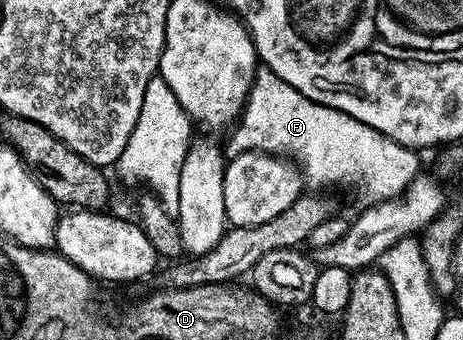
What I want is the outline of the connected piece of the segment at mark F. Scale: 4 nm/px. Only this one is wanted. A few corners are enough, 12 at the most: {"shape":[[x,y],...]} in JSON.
{"shape":[[263,65],[225,152],[285,155],[311,186],[399,197],[415,150]]}

